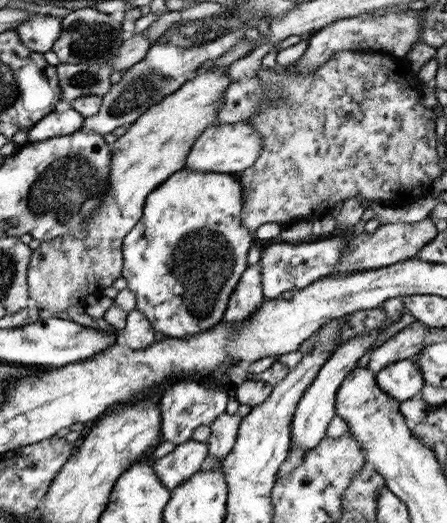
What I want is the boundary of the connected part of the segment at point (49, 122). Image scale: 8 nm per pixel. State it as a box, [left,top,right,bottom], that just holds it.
[28,108,84,142]

